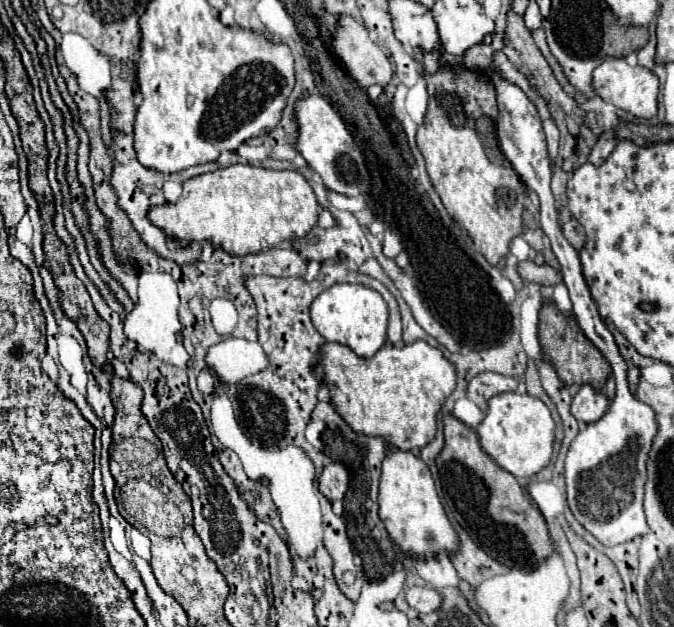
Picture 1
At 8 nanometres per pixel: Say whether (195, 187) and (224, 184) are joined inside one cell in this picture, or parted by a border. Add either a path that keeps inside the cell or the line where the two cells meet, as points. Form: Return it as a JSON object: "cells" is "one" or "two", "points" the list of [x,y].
{"cells":"one","points":[[209,179]]}

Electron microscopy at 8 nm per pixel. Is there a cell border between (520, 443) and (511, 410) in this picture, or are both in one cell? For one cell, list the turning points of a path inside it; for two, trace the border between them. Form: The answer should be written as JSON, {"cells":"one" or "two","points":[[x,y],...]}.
{"cells":"one","points":[[509,427]]}

